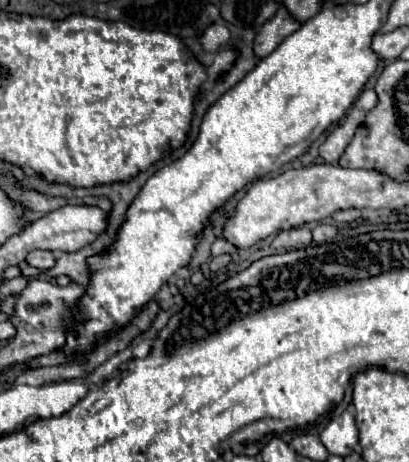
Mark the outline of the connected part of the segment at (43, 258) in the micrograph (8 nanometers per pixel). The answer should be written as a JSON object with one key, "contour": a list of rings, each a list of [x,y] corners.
{"contour":[[[33,250],[33,252],[29,252],[27,262],[31,266],[35,266],[35,268],[45,268],[45,270],[55,266],[55,258],[53,258],[53,254],[49,250]]]}

